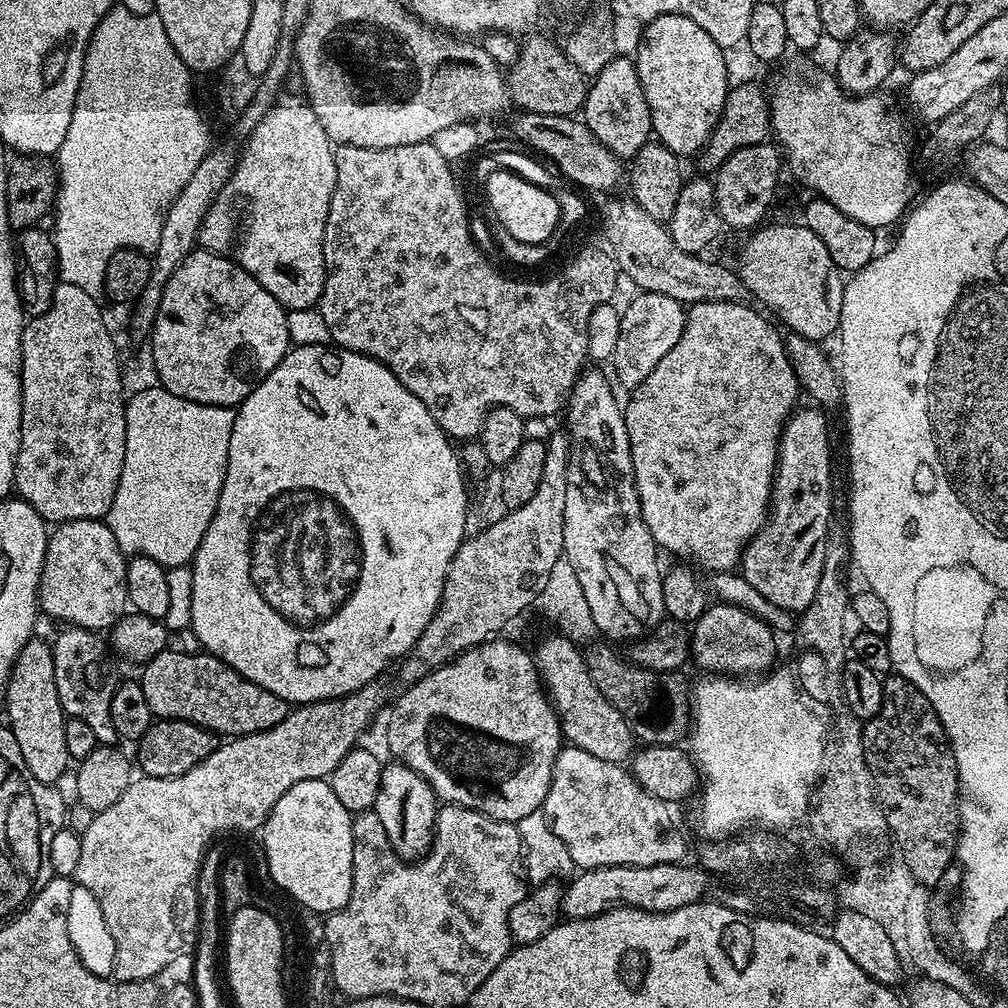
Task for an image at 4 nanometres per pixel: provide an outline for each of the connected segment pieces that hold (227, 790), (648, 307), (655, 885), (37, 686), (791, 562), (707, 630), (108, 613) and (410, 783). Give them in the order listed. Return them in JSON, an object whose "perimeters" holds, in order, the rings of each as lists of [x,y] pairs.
{"perimeters":[[[[374,679],[366,686],[358,689],[357,692],[351,692],[349,696],[339,696],[336,700],[319,700],[313,704],[299,705],[295,710],[289,711],[288,716],[282,718],[282,722],[278,722],[265,732],[255,732],[249,736],[225,739],[214,750],[214,754],[210,754],[210,758],[206,758],[198,766],[194,766],[194,770],[186,770],[186,774],[181,776],[154,778],[153,776],[141,775],[139,778],[133,779],[132,785],[126,790],[126,794],[122,794],[122,798],[118,798],[118,802],[114,802],[114,806],[106,806],[106,810],[96,813],[94,822],[90,822],[90,830],[86,830],[82,834],[82,855],[78,862],[78,870],[74,880],[77,885],[90,890],[102,908],[102,915],[106,920],[106,926],[109,927],[110,934],[113,935],[114,946],[116,947],[116,961],[113,964],[112,976],[118,982],[155,979],[158,973],[164,971],[177,960],[180,947],[191,949],[196,944],[197,928],[200,925],[196,881],[199,878],[200,866],[204,860],[205,852],[217,839],[215,836],[219,832],[232,832],[235,828],[240,832],[252,832],[255,828],[256,831],[263,829],[264,823],[268,821],[270,810],[274,810],[278,798],[282,798],[282,794],[286,794],[286,790],[290,790],[290,786],[298,786],[298,782],[322,780],[331,776],[334,766],[338,766],[338,762],[342,762],[342,758],[346,758],[350,749],[357,747],[359,740],[356,739],[367,730],[368,723],[375,718],[376,711],[383,706],[388,692],[380,683],[379,679]]],[[[657,292],[637,293],[625,308],[618,324],[618,334],[612,348],[612,368],[626,390],[636,388],[650,371],[674,348],[685,329],[687,309],[674,298]]],[[[688,862],[659,864],[658,866],[585,868],[575,874],[577,876],[564,888],[562,905],[563,915],[570,920],[589,918],[592,912],[599,911],[611,901],[643,904],[648,908],[671,908],[673,905],[695,900],[704,885],[704,876],[700,874],[700,867],[690,866]]],[[[33,638],[22,646],[12,667],[2,704],[8,707],[6,724],[14,738],[18,738],[18,748],[22,750],[22,758],[26,758],[30,774],[34,774],[38,782],[55,785],[56,780],[69,771],[70,757],[66,750],[66,717],[58,698],[58,682],[54,682],[52,645],[47,639]]],[[[816,406],[797,407],[784,423],[780,432],[780,452],[776,456],[776,477],[772,479],[772,502],[768,519],[758,534],[744,547],[739,571],[774,606],[797,614],[804,612],[814,602],[814,590],[818,590],[818,578],[828,560],[828,527],[832,524],[832,440],[828,437],[828,420]]],[[[713,603],[690,628],[690,656],[712,674],[731,674],[740,678],[744,672],[760,674],[773,667],[777,633],[745,608],[733,604]]],[[[103,519],[71,520],[57,524],[51,529],[46,546],[46,562],[40,579],[40,610],[46,617],[65,620],[68,626],[112,630],[129,611],[128,591],[126,590],[126,553],[120,549],[114,534]]],[[[399,762],[384,764],[382,786],[378,790],[375,812],[382,818],[382,827],[388,835],[388,847],[393,848],[405,862],[413,862],[428,852],[432,831],[436,828],[436,791],[414,770]]]]}

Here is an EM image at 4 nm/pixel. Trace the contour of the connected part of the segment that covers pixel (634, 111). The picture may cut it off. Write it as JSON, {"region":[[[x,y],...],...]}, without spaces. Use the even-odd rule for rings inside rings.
{"region":[[[613,55],[608,64],[597,73],[591,83],[588,84],[588,93],[584,96],[582,119],[590,134],[610,150],[622,162],[631,161],[633,156],[642,150],[642,146],[649,143],[653,135],[652,119],[650,118],[650,106],[646,106],[646,94],[642,94],[642,82],[638,82],[638,70],[631,59],[624,56]]]}

